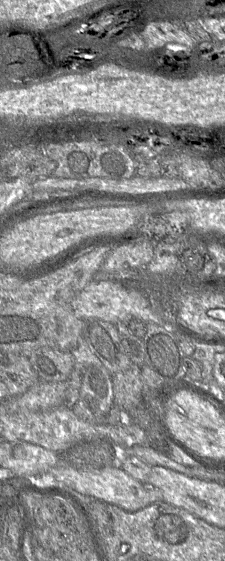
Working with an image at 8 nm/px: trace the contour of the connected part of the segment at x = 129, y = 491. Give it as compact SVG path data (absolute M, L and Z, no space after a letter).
M60 465L51 468L48 472L77 492L116 505L128 512L135 512L150 505L147 487L125 472L121 466L106 466L98 470L79 470L71 465Z

